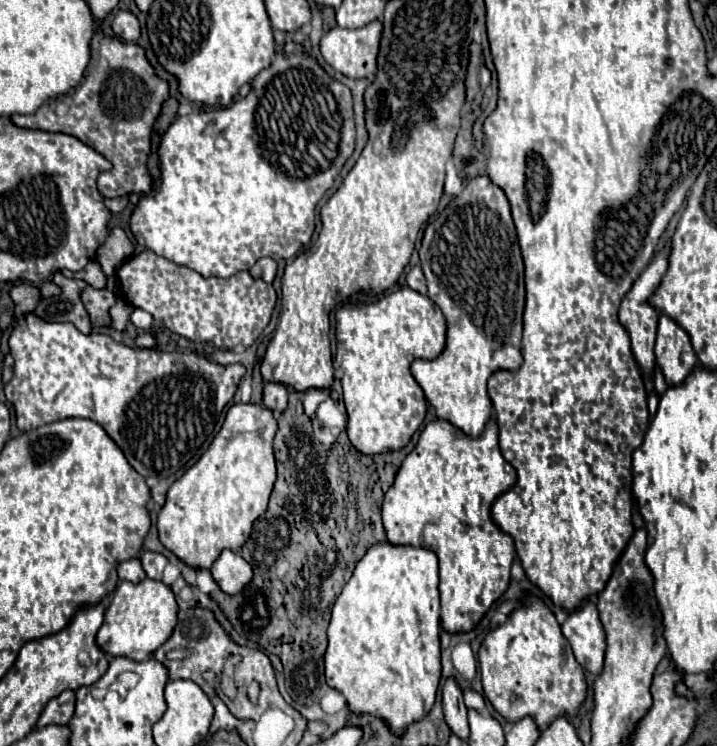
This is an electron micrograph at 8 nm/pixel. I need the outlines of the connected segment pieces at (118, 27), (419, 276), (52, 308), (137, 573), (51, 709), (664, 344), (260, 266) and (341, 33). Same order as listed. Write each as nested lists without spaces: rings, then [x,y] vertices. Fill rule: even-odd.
[[[118,11],[112,21],[112,31],[122,41],[136,41],[140,37],[140,23],[130,11]]]
[[[420,265],[410,269],[410,273],[406,275],[406,283],[408,283],[408,287],[412,287],[418,293],[422,293],[422,295],[426,293],[426,279],[424,279],[424,273],[422,273]]]
[[[60,273],[54,275],[54,283],[62,287],[62,295],[42,299],[30,313],[44,321],[72,323],[80,333],[88,335],[92,331],[92,325],[90,325],[90,317],[80,299],[80,293],[86,287],[86,283],[80,279],[68,279]]]
[[[138,557],[134,559],[128,559],[128,561],[122,561],[118,565],[118,577],[120,579],[126,579],[126,581],[132,581],[132,583],[138,583],[140,579],[146,577],[144,569],[142,569],[142,563]]]
[[[72,691],[60,693],[58,697],[48,701],[36,727],[42,729],[46,725],[66,725],[68,719],[72,719],[74,715],[74,705],[76,705],[76,693],[74,693],[74,703],[72,703]]]
[[[660,315],[656,335],[656,363],[660,365],[666,383],[682,383],[684,377],[696,365],[696,353],[692,349],[690,335],[670,317]]]
[[[264,257],[264,259],[258,259],[254,263],[254,267],[250,269],[250,275],[256,277],[256,279],[262,279],[266,283],[272,283],[274,277],[276,277],[276,261],[270,259],[270,257]]]
[[[372,21],[362,29],[334,27],[320,39],[324,61],[350,79],[364,79],[376,73],[376,55],[382,23]]]

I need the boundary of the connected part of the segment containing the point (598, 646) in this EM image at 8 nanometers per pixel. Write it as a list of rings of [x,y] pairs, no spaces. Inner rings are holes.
[[[586,601],[562,625],[562,633],[568,639],[576,661],[590,673],[598,675],[604,667],[604,629],[598,619],[596,605]]]

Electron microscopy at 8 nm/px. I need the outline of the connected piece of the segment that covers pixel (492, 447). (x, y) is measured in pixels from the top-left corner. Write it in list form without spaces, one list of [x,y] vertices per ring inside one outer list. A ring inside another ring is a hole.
[[[492,417],[480,437],[470,437],[450,421],[434,419],[424,427],[416,447],[402,461],[392,487],[386,491],[382,505],[382,521],[386,539],[392,545],[414,545],[432,549],[440,559],[440,599],[442,627],[450,633],[470,631],[482,615],[502,597],[510,581],[510,565],[516,557],[514,539],[504,533],[490,515],[492,503],[516,483],[514,467],[498,449],[498,425]]]

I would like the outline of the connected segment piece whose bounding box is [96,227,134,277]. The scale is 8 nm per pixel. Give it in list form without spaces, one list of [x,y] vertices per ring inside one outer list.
[[[112,227],[106,241],[96,251],[96,261],[100,263],[104,275],[112,277],[120,267],[120,263],[126,261],[132,253],[134,253],[134,247],[126,237],[126,233],[120,227]]]

